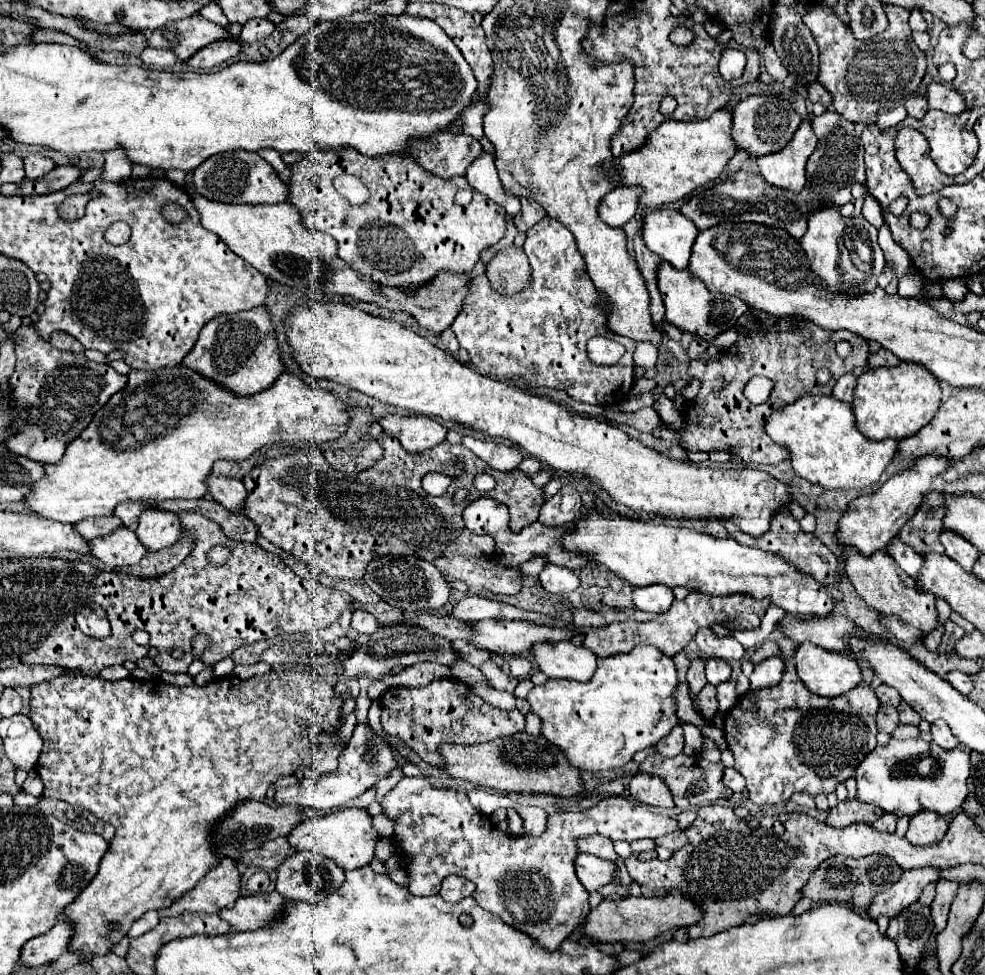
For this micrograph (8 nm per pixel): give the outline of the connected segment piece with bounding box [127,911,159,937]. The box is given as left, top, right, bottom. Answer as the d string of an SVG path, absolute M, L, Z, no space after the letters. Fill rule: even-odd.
M149 911L147 915L143 915L143 917L139 917L135 923L133 923L133 927L129 929L129 937L139 937L139 935L143 935L143 933L147 933L151 927L155 927L159 923L159 913L157 911Z

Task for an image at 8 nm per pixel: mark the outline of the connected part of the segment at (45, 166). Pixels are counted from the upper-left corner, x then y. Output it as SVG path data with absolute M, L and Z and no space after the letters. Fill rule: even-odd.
M29 153L29 155L25 157L25 173L27 173L29 179L43 177L43 175L49 173L53 167L55 167L53 159L43 157L43 155L39 155L39 153Z

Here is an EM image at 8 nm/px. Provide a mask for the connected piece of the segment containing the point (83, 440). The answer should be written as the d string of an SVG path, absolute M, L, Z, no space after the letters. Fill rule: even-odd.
M185 365L155 371L131 369L127 379L127 385L95 413L89 427L69 443L63 461L45 465L47 477L37 481L33 491L25 497L25 505L31 511L45 519L73 525L85 517L113 515L117 503L127 499L201 499L207 493L205 479L217 459L245 461L261 447L283 441L335 441L347 431L351 421L351 407L339 395L313 387L289 371L271 387L247 397L231 393Z

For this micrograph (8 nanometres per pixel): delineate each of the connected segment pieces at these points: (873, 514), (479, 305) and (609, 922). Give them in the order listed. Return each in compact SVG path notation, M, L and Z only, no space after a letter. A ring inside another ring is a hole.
M921 457L921 459L917 459L917 463L911 469L907 469L901 475L895 475L887 483L883 483L879 491L857 497L855 501L849 503L847 511L839 519L835 541L839 545L855 547L865 557L871 557L875 551L885 549L889 545L889 541L899 535L901 527L909 521L909 517L917 513L917 509L923 501L923 495L929 491L933 477L941 475L947 467L949 467L947 459Z
M545 217L527 231L523 251L533 269L533 281L515 297L497 295L485 275L471 283L471 293L451 325L457 341L467 349L471 367L483 375L509 379L519 375L529 385L561 389L575 401L613 407L627 397L633 387L633 351L635 341L617 335L607 325L607 303L593 289L585 261L575 247L571 231L559 221ZM593 335L605 335L625 345L625 355L613 369L601 369L587 357L585 343Z
M671 891L669 895L655 895L655 897L623 897L619 901L603 899L595 909L589 911L581 927L581 933L599 943L649 941L665 931L695 925L699 919L701 909L695 909L695 905L689 899L679 897L679 893L675 891Z

